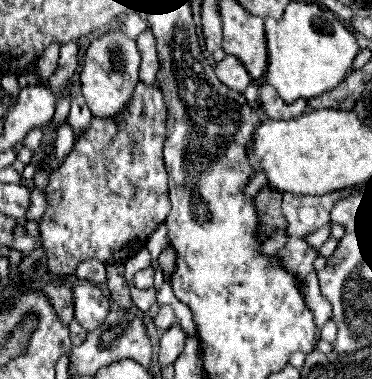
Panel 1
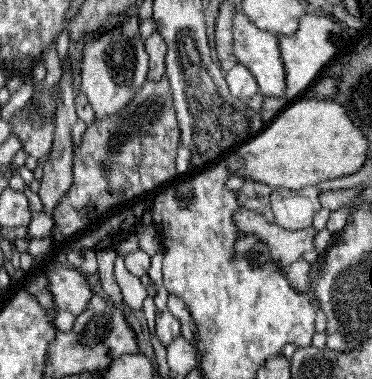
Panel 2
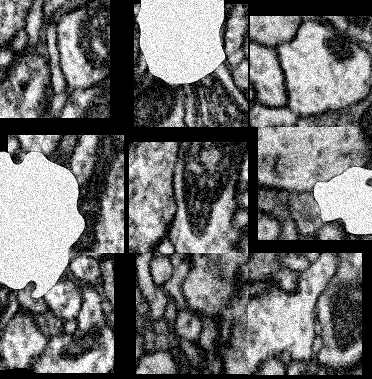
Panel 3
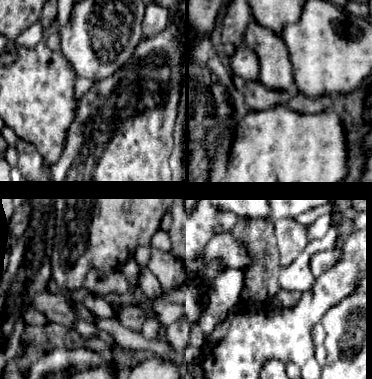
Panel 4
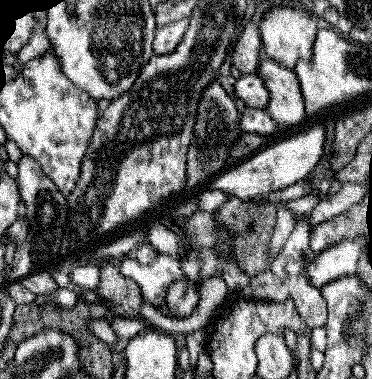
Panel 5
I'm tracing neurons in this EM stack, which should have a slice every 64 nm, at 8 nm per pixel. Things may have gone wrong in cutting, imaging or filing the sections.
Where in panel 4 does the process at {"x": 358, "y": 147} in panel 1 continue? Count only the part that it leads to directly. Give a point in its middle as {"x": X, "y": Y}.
{"x": 277, "y": 157}

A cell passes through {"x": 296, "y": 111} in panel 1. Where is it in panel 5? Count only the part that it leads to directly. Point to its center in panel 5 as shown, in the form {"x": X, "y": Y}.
{"x": 253, "y": 121}

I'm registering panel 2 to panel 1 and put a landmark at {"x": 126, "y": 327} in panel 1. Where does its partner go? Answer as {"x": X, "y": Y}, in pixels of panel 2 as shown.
{"x": 118, "y": 318}

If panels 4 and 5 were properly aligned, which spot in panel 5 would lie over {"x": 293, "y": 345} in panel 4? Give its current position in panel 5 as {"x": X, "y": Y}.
{"x": 294, "y": 324}

